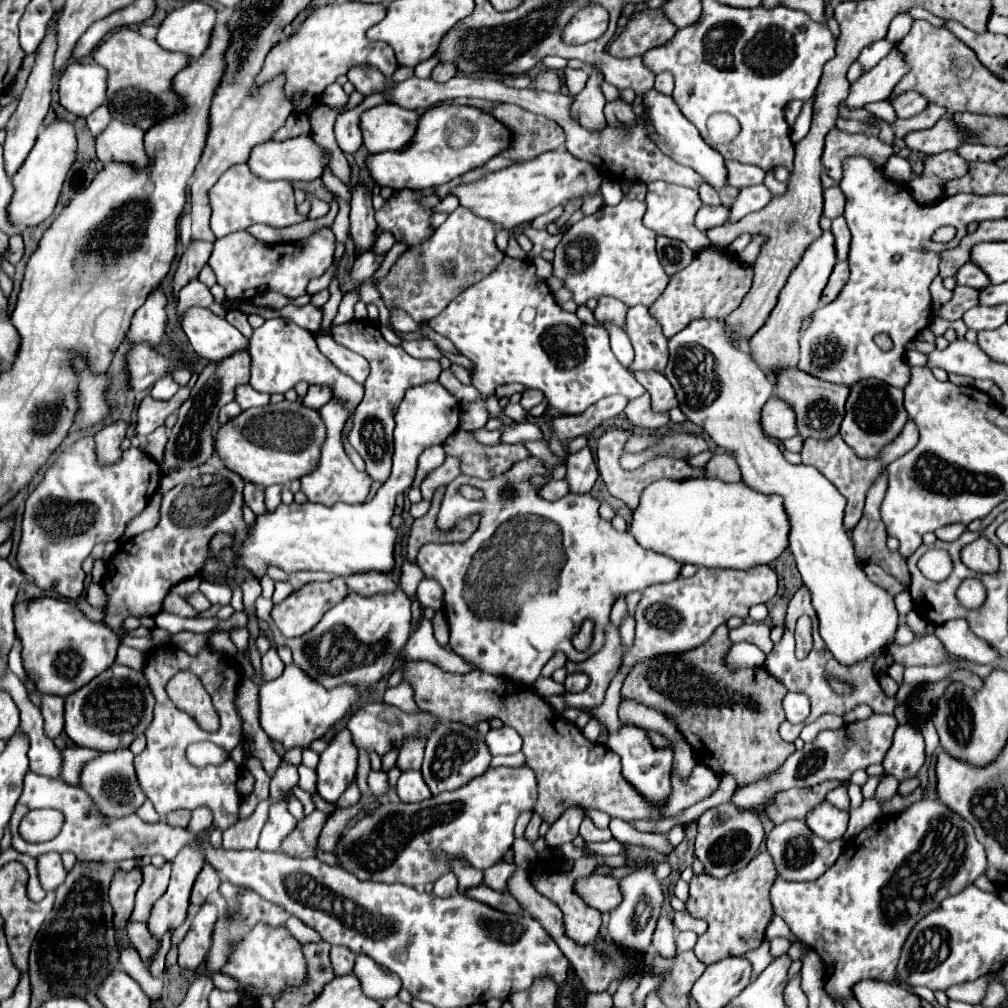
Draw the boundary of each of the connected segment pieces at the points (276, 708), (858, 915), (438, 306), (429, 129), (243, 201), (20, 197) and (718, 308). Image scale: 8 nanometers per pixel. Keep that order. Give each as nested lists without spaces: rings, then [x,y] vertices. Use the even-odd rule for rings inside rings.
[[[287,665],[279,679],[263,683],[259,687],[259,723],[269,739],[281,743],[285,751],[293,747],[307,749],[351,709],[361,693],[363,689],[353,689],[351,685],[339,685],[329,691],[321,689],[321,685],[309,681],[309,677],[305,677],[305,673],[297,669],[297,665]]]
[[[921,799],[899,815],[881,817],[847,843],[849,845],[845,845],[841,857],[817,881],[793,883],[777,877],[771,889],[771,903],[775,913],[789,925],[795,937],[805,941],[813,951],[819,953],[819,957],[823,957],[823,963],[827,967],[825,989],[833,997],[853,997],[851,985],[855,985],[861,979],[879,979],[891,983],[895,979],[899,951],[905,943],[905,937],[909,935],[909,929],[913,929],[913,925],[929,911],[937,909],[937,905],[945,897],[955,895],[965,887],[973,885],[975,879],[985,875],[987,869],[985,849],[975,839],[973,827],[937,799]],[[929,829],[933,833],[931,881],[907,881],[897,877],[899,867],[915,851],[919,851]]]
[[[457,207],[447,217],[447,221],[435,229],[433,237],[421,245],[421,253],[421,271],[415,269],[417,263],[413,253],[403,253],[391,267],[389,275],[377,285],[389,309],[399,307],[407,311],[417,323],[437,317],[459,293],[493,273],[505,259],[505,253],[495,245],[495,225],[489,219],[477,217],[465,207]],[[447,263],[453,263],[451,271],[447,271]]]
[[[439,105],[427,109],[419,117],[417,131],[407,147],[399,151],[383,151],[377,155],[369,155],[365,161],[365,169],[379,187],[391,187],[395,191],[427,189],[443,185],[467,173],[469,169],[487,163],[505,147],[505,141],[509,141],[509,133],[505,133],[505,129],[497,125],[493,117],[487,117],[487,113],[473,107]],[[461,135],[463,135],[463,147],[459,147],[457,141]]]
[[[233,165],[231,169],[227,169],[221,175],[221,181],[217,181],[211,189],[209,189],[209,205],[211,205],[211,229],[213,233],[221,239],[233,231],[245,231],[255,223],[265,223],[271,227],[287,227],[294,223],[299,223],[295,215],[299,215],[295,211],[295,199],[293,199],[293,187],[289,181],[263,181],[259,177],[253,177],[253,173],[249,173],[247,165]]]
[[[55,121],[53,125],[45,127],[39,133],[35,147],[31,149],[31,153],[27,155],[27,159],[19,167],[19,171],[13,175],[15,193],[7,207],[9,223],[13,227],[21,227],[21,225],[35,227],[41,221],[45,221],[47,217],[51,217],[51,213],[57,205],[59,193],[61,193],[61,185],[65,181],[69,165],[73,163],[75,153],[77,153],[77,139],[75,139],[75,131],[73,131],[71,123]]]
[[[705,247],[697,251],[693,261],[671,277],[665,293],[649,307],[651,315],[657,317],[657,321],[663,327],[665,337],[673,337],[679,331],[683,331],[693,319],[713,319],[713,317],[727,317],[733,313],[743,297],[749,293],[753,283],[753,267],[745,265],[737,259],[735,253],[729,249],[717,249],[717,247]]]

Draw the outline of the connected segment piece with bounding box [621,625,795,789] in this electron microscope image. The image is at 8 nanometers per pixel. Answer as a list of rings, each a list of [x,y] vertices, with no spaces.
[[[721,625],[721,629],[717,629],[717,633],[713,633],[713,637],[709,637],[709,641],[697,649],[673,655],[657,655],[651,661],[635,663],[623,681],[621,695],[623,699],[633,699],[641,705],[661,711],[693,747],[693,753],[699,763],[709,765],[709,769],[713,769],[717,775],[733,775],[737,787],[741,789],[773,775],[795,751],[795,745],[783,741],[777,733],[779,725],[785,721],[785,713],[781,709],[783,697],[775,697],[775,679],[771,679],[765,667],[729,669],[725,657],[731,645],[733,643],[729,639],[729,627]]]

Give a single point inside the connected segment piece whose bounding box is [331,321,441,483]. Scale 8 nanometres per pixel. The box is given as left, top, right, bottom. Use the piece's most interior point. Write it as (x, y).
(393, 371)

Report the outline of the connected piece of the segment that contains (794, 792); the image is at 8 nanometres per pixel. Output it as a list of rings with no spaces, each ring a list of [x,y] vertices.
[[[823,781],[817,787],[811,787],[807,791],[801,789],[787,789],[777,793],[775,803],[771,805],[769,811],[765,811],[765,815],[773,821],[773,823],[783,823],[787,819],[799,819],[805,821],[805,817],[825,801],[825,795],[843,785],[841,781]]]

